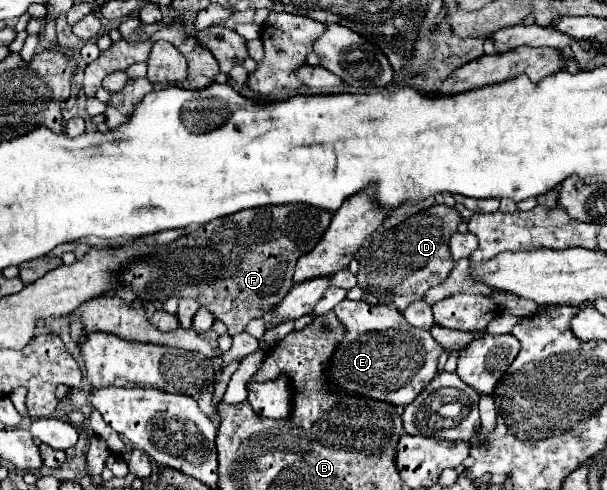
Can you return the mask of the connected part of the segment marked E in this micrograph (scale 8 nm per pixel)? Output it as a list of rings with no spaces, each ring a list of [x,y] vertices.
[[[343,300],[341,304],[337,304],[337,308],[333,308],[333,312],[347,328],[341,346],[337,348],[331,360],[331,382],[335,384],[337,390],[369,396],[375,400],[389,400],[391,404],[411,404],[417,398],[417,394],[433,380],[437,372],[437,360],[443,348],[439,346],[439,342],[435,342],[435,338],[427,330],[413,328],[393,304],[371,306],[363,300],[359,302]]]

